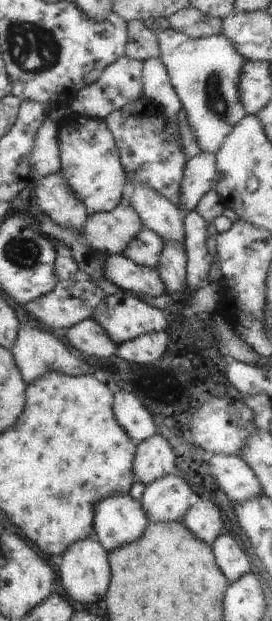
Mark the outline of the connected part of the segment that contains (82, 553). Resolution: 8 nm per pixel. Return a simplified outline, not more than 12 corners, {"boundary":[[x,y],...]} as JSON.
{"boundary":[[93,536],[62,555],[59,580],[79,604],[105,598],[111,567]]}

